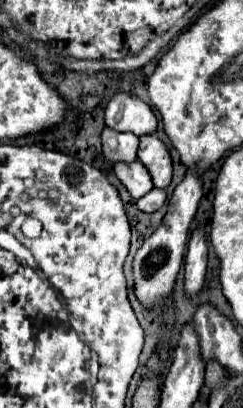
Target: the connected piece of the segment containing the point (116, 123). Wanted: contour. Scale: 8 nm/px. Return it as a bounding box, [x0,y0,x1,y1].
[105,93,157,137]

